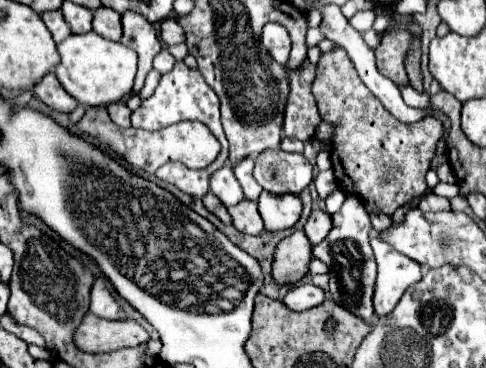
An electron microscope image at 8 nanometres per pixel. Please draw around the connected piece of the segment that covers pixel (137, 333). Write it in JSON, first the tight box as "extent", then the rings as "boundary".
{"extent":[74,312,150,352],"boundary":[[[86,312],[84,320],[80,322],[80,328],[74,332],[74,342],[84,352],[112,352],[128,346],[140,346],[150,340],[148,332],[132,322],[116,322],[116,320],[104,320],[98,318],[92,312]]]}

